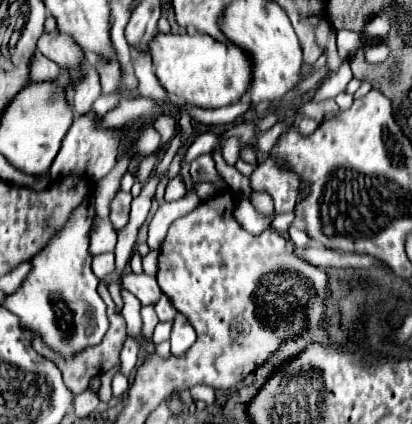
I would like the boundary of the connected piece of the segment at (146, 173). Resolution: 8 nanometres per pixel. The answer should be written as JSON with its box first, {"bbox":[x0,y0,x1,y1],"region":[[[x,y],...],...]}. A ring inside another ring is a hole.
{"bbox":[136,153,156,181],"region":[[[152,153],[152,155],[148,155],[144,161],[140,161],[140,165],[138,165],[138,173],[136,173],[136,179],[138,179],[138,181],[146,181],[146,179],[150,177],[152,169],[154,169],[154,163],[156,163],[156,153]]]}

